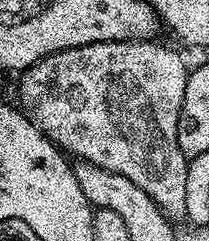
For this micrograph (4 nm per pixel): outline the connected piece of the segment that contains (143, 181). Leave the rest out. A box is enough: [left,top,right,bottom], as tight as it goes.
[18,40,189,222]

